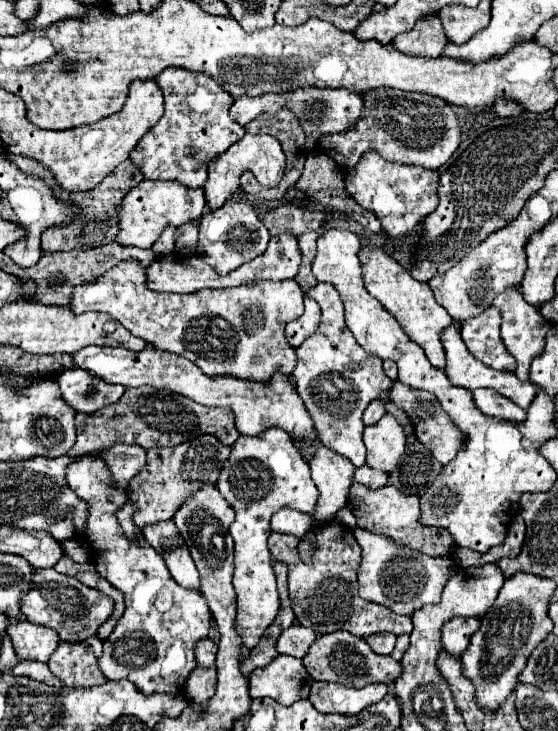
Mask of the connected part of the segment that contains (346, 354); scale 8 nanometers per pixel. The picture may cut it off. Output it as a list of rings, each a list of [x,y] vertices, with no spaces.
[[[318,282],[308,296],[320,304],[322,318],[318,330],[296,348],[298,364],[292,372],[296,390],[306,404],[306,410],[314,416],[312,420],[322,444],[350,458],[354,466],[360,466],[366,464],[366,448],[362,442],[362,412],[382,392],[390,390],[392,380],[384,374],[382,360],[366,354],[344,324],[344,306],[338,290],[328,282]]]

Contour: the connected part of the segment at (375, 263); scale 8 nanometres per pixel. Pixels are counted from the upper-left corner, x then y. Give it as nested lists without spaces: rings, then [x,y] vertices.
[[[366,246],[362,252],[364,266],[364,282],[368,292],[400,322],[404,332],[426,352],[430,364],[438,370],[446,368],[446,356],[442,348],[442,332],[452,324],[450,314],[434,300],[434,294],[426,282],[418,282],[410,276],[406,268],[402,268],[396,260],[392,260],[384,250]]]

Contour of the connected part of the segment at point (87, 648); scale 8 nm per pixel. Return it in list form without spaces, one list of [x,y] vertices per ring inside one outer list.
[[[90,636],[88,640],[82,642],[60,642],[60,646],[56,648],[56,652],[50,656],[50,670],[56,678],[60,678],[66,686],[76,686],[76,688],[92,688],[92,686],[100,686],[108,680],[104,680],[104,674],[100,672],[96,660],[102,652],[102,640],[98,636]]]

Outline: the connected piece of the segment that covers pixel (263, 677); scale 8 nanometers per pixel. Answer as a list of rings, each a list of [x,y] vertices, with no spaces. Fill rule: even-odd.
[[[278,656],[266,668],[256,668],[252,674],[248,674],[248,680],[252,698],[268,696],[284,706],[308,698],[314,682],[306,674],[302,660],[292,656]]]

